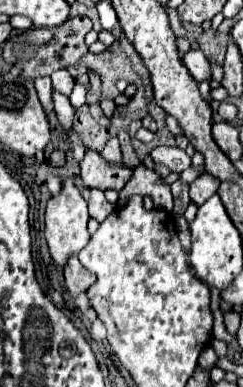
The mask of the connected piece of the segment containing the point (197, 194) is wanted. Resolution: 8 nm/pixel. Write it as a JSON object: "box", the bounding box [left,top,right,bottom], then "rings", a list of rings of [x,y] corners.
{"box":[189,174,219,206],"rings":[[[201,174],[193,184],[191,184],[191,190],[189,190],[189,196],[191,200],[201,206],[207,198],[211,198],[219,188],[219,180],[211,174]]]}

